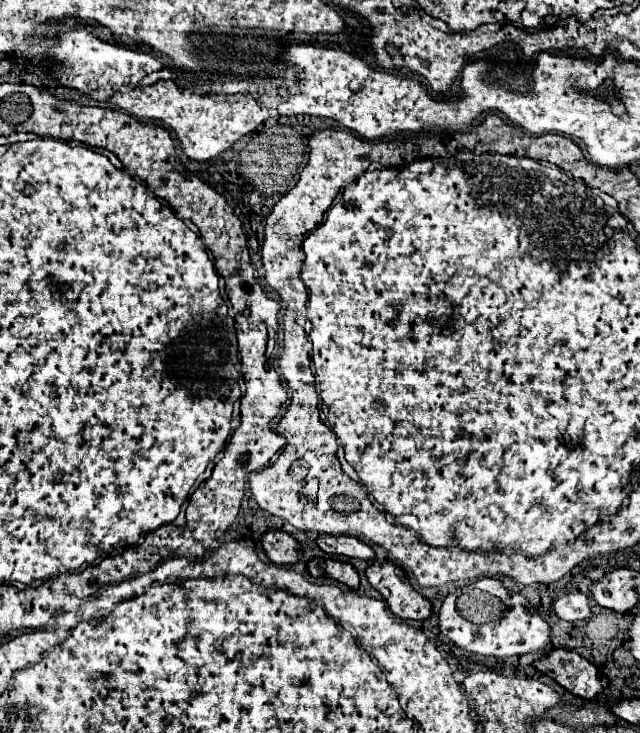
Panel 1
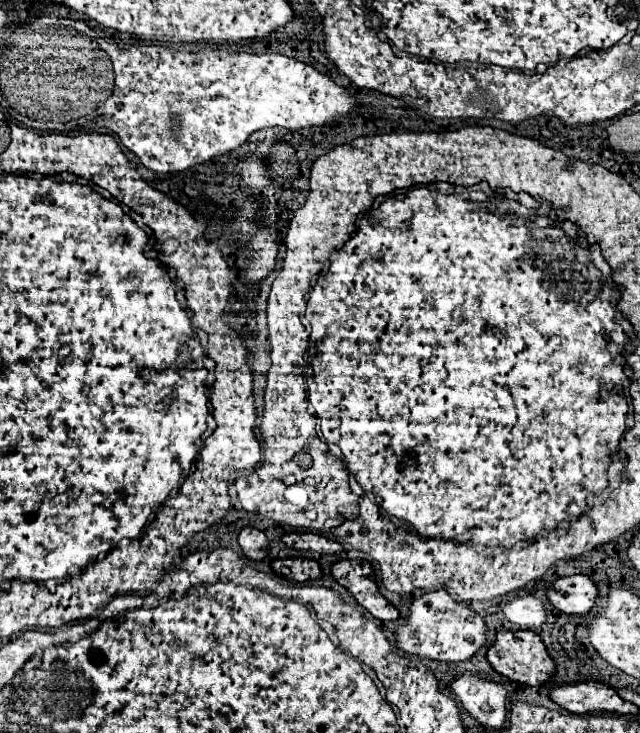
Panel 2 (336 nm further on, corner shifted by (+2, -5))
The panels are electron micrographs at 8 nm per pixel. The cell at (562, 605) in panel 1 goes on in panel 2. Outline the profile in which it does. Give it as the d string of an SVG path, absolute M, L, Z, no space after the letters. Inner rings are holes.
M532 595L518 597L518 599L512 599L510 603L506 603L504 615L520 629L532 629L532 631L542 627L548 619L548 611L544 609L542 601L538 601Z

